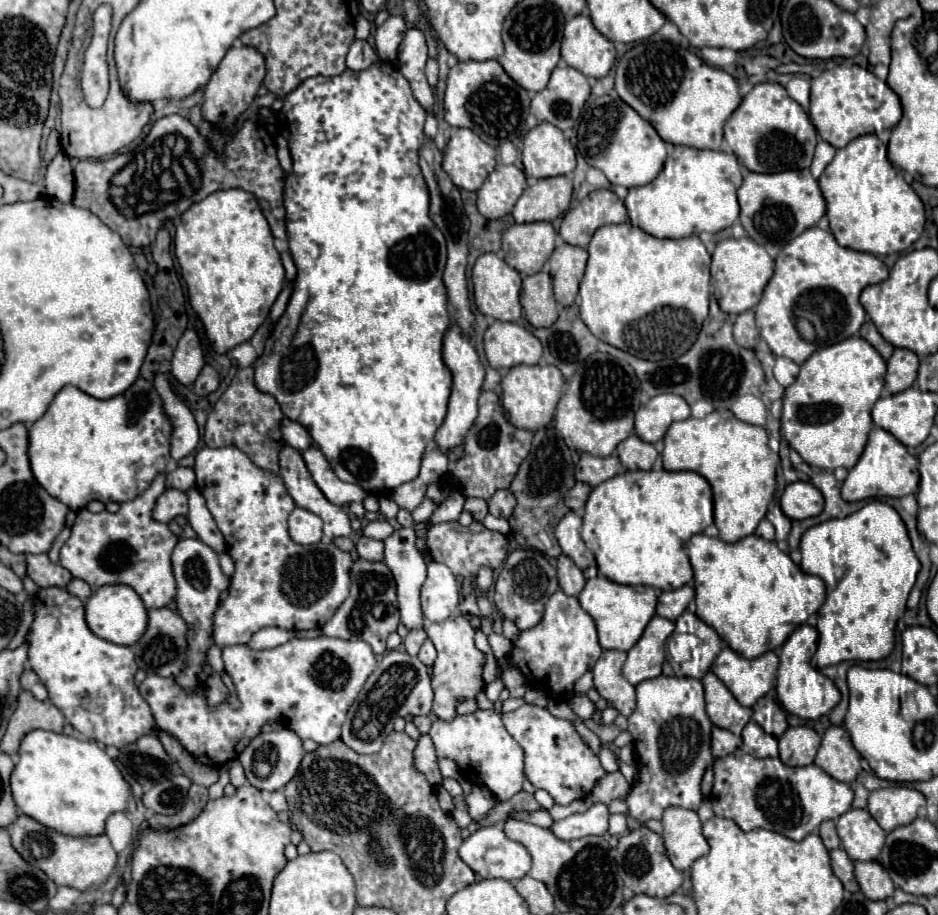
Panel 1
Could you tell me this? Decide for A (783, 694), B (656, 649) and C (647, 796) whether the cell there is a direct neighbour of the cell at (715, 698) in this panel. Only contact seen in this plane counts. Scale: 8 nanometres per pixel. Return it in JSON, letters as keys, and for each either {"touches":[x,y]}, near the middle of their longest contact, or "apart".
{"A":"apart","B":"apart","C":{"touches":[704,703]}}

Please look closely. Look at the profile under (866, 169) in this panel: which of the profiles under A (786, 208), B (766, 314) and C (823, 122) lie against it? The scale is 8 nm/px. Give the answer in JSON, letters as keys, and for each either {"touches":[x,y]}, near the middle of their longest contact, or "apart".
{"A":{"touches":[823,195]},"B":{"touches":[851,248]},"C":{"touches":[857,137]}}

